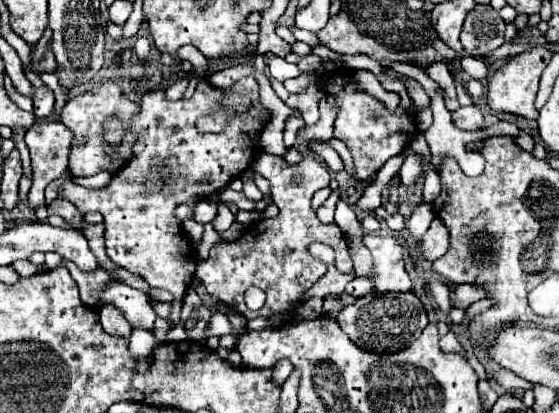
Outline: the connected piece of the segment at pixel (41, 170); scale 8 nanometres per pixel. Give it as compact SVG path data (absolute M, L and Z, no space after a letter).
M41 120L27 130L25 142L29 146L33 166L33 186L29 192L29 202L33 204L33 208L45 202L45 186L67 170L71 140L73 132L63 122Z

